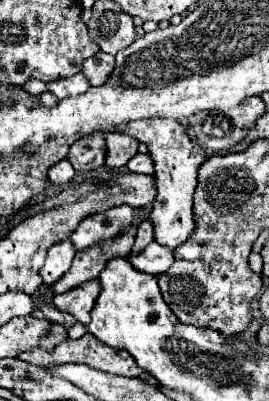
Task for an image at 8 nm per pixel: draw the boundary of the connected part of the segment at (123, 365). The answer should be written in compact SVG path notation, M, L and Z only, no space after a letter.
M86 333L84 337L76 341L68 339L50 353L42 351L40 347L30 349L26 353L20 353L20 359L42 365L42 367L48 367L54 363L86 363L86 365L92 365L94 369L114 373L120 377L140 377L142 375L142 369L136 365L130 353L112 349L104 345L102 341L96 341L92 333Z

